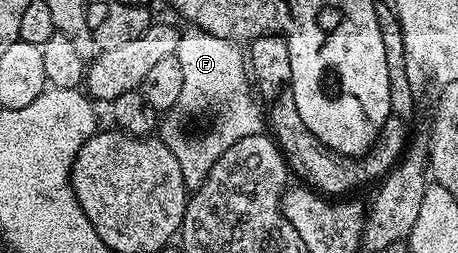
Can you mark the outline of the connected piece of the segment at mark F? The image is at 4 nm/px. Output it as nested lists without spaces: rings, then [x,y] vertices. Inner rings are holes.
[[[199,30],[185,31],[176,47],[175,55],[182,65],[182,94],[178,97],[175,111],[184,116],[216,112],[212,129],[201,136],[191,136],[190,133],[183,132],[176,120],[168,120],[165,124],[163,121],[159,125],[159,135],[164,144],[170,146],[174,158],[178,158],[178,166],[182,166],[184,185],[189,190],[199,188],[210,174],[214,162],[218,162],[220,155],[230,146],[234,146],[238,138],[258,136],[265,131],[266,120],[263,115],[260,117],[261,105],[250,87],[246,56],[245,53],[244,56],[240,53],[240,48],[239,43]]]

